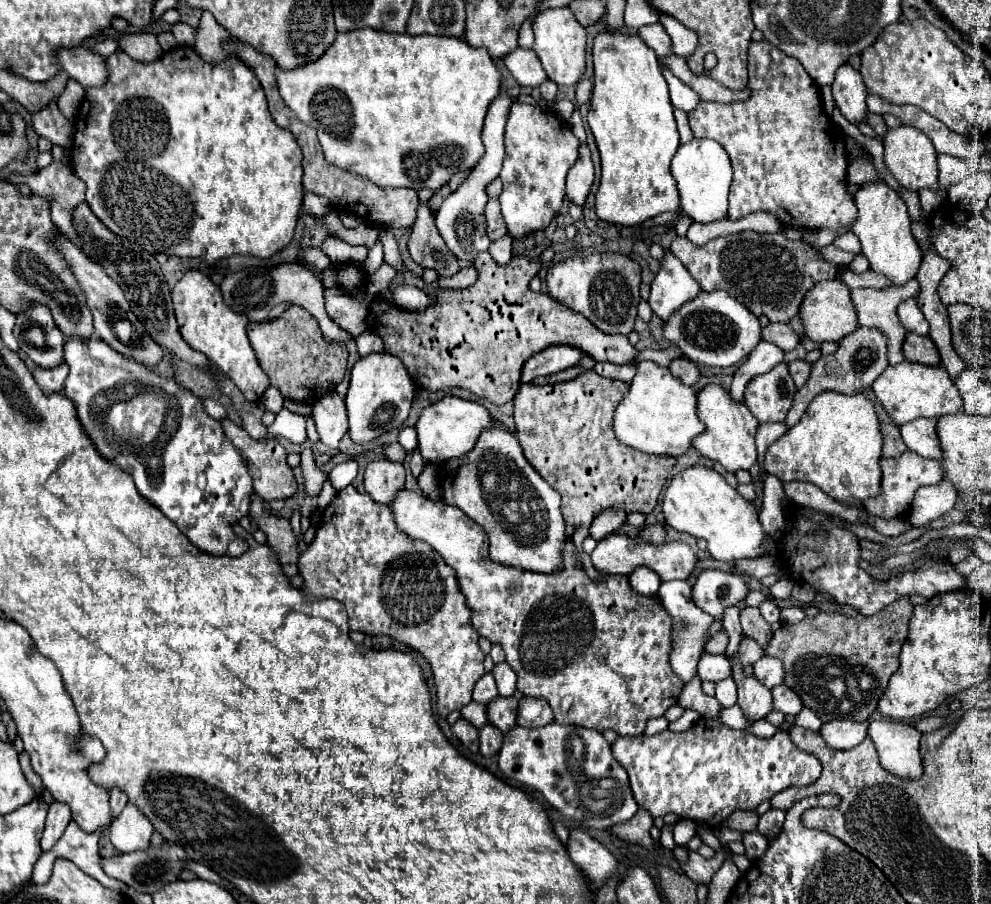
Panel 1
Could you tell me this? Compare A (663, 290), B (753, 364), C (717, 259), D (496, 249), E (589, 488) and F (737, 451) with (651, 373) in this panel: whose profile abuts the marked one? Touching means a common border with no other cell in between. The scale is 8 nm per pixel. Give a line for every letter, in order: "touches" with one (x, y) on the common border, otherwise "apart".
A: apart
B: apart
C: apart
D: apart
E: touches (630, 445)
F: touches (698, 418)

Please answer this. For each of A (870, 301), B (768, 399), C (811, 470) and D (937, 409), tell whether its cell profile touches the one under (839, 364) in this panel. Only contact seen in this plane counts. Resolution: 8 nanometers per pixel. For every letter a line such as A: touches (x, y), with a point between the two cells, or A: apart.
A: touches (884, 336)
B: touches (791, 404)
C: touches (819, 394)
D: touches (878, 375)

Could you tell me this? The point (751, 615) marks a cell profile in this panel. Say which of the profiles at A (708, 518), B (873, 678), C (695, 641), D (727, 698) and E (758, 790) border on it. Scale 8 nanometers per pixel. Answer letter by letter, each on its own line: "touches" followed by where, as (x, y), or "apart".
A: apart
B: touches (768, 641)
C: apart
D: apart
E: apart

